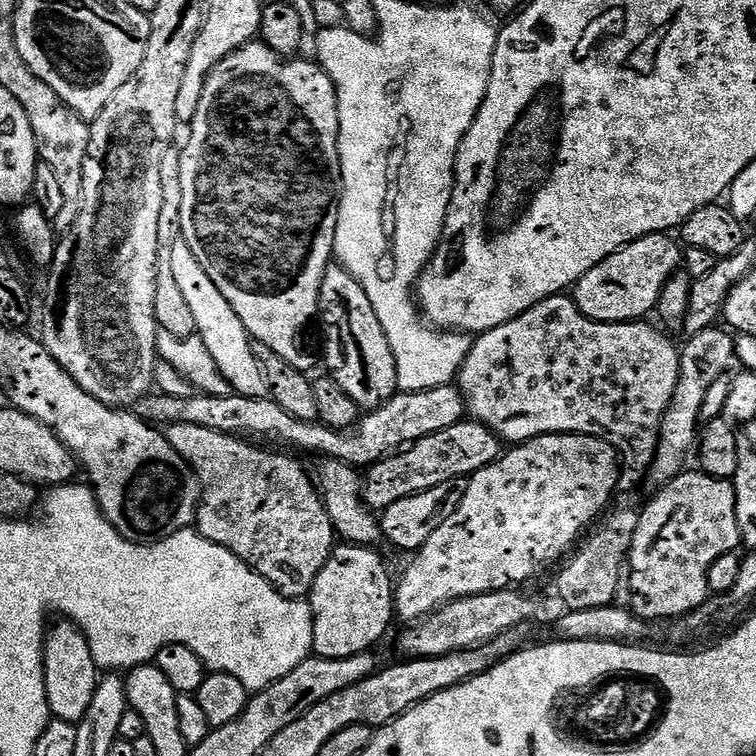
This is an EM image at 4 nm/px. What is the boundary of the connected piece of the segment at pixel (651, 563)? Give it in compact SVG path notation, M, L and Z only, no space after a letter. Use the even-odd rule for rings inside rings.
M685 470L657 492L640 512L630 553L631 609L645 622L668 622L702 606L710 596L710 566L742 544L732 480L716 480L699 470Z

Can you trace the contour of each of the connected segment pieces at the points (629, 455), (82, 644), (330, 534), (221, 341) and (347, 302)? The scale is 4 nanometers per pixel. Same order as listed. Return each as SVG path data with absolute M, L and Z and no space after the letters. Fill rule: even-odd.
M571 295L551 296L538 302L538 306L526 310L518 318L514 318L489 332L479 333L472 341L472 349L466 362L460 367L458 387L460 393L464 395L464 402L471 419L485 424L505 445L524 444L527 440L533 440L539 436L557 436L563 432L568 432L571 436L597 436L599 440L604 440L610 447L616 449L622 469L619 487L621 489L632 488L643 476L645 479L649 475L656 457L656 447L660 441L662 418L670 406L670 398L674 398L674 390L678 386L678 374L680 373L680 348L677 345L672 345L671 338L663 336L659 332L661 329L656 328L651 328L648 322L603 324L597 320L586 318L582 314L582 310L578 310L575 299Z
M61 619L56 623L49 627L44 637L44 681L48 710L55 719L77 725L86 710L90 710L90 702L94 702L98 683L96 659L94 654L90 654L85 629L71 620Z
M170 424L167 425L166 435L170 446L174 446L174 450L178 450L180 457L191 468L192 473L196 475L197 480L202 485L200 494L200 509L196 511L195 527L198 529L203 539L214 542L218 546L222 546L226 550L230 550L242 562L246 562L250 567L259 574L266 582L270 582L270 586L274 586L282 595L287 596L289 600L298 600L307 597L311 593L314 582L318 578L318 574L322 570L322 566L326 566L328 557L334 551L334 529L328 512L324 509L323 499L318 491L317 485L308 477L308 472L295 460L292 456L283 456L280 452L267 452L264 448L255 448L255 443L249 442L247 439L239 436L227 436L221 432L214 430L206 430L206 426L194 426L193 424Z
M177 238L172 243L172 272L178 286L182 289L182 294L186 297L186 302L190 306L190 311L194 314L196 331L202 342L206 344L206 349L217 363L217 368L221 372L222 378L229 382L231 391L237 396L246 398L262 398L269 395L268 380L264 377L264 367L258 362L254 354L252 345L254 343L248 335L246 326L242 326L242 318L234 314L234 306L226 302L222 290L214 286L210 274L202 270L202 262L194 258L194 250L186 246L183 238Z
M335 262L328 265L322 278L319 319L322 321L322 356L325 361L328 359L327 371L338 382L338 386L342 386L342 390L346 390L346 394L360 404L361 409L380 408L391 396L396 395L398 366L394 362L394 350L390 350L390 342L386 342L386 330L382 330L382 322L378 322L378 314L374 314L374 306L370 306L366 290L358 286L354 274Z

